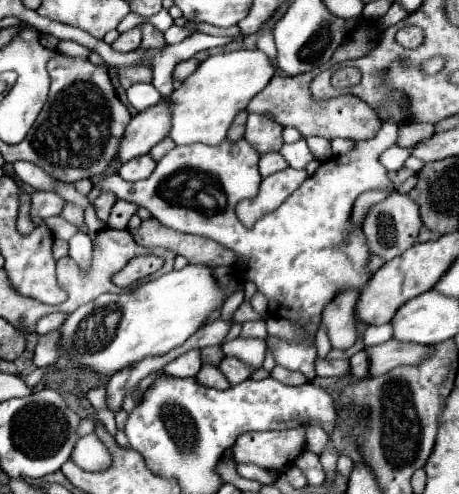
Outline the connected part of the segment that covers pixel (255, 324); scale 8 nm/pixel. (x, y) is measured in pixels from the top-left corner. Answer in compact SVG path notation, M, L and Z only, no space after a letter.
M266 319L260 321L246 321L242 325L242 337L260 337L266 339Z

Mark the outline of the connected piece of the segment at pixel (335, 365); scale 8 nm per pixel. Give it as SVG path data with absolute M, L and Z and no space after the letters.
M316 357L316 375L318 377L344 377L350 371L348 361L330 361Z

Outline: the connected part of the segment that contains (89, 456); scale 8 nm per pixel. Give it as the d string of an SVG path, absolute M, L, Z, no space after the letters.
M94 433L84 435L72 451L72 461L84 471L104 471L110 465L110 459L112 457L108 449L102 445L102 441L98 441Z

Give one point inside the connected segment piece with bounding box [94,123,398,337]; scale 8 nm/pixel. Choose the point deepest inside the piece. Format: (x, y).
(299, 256)

